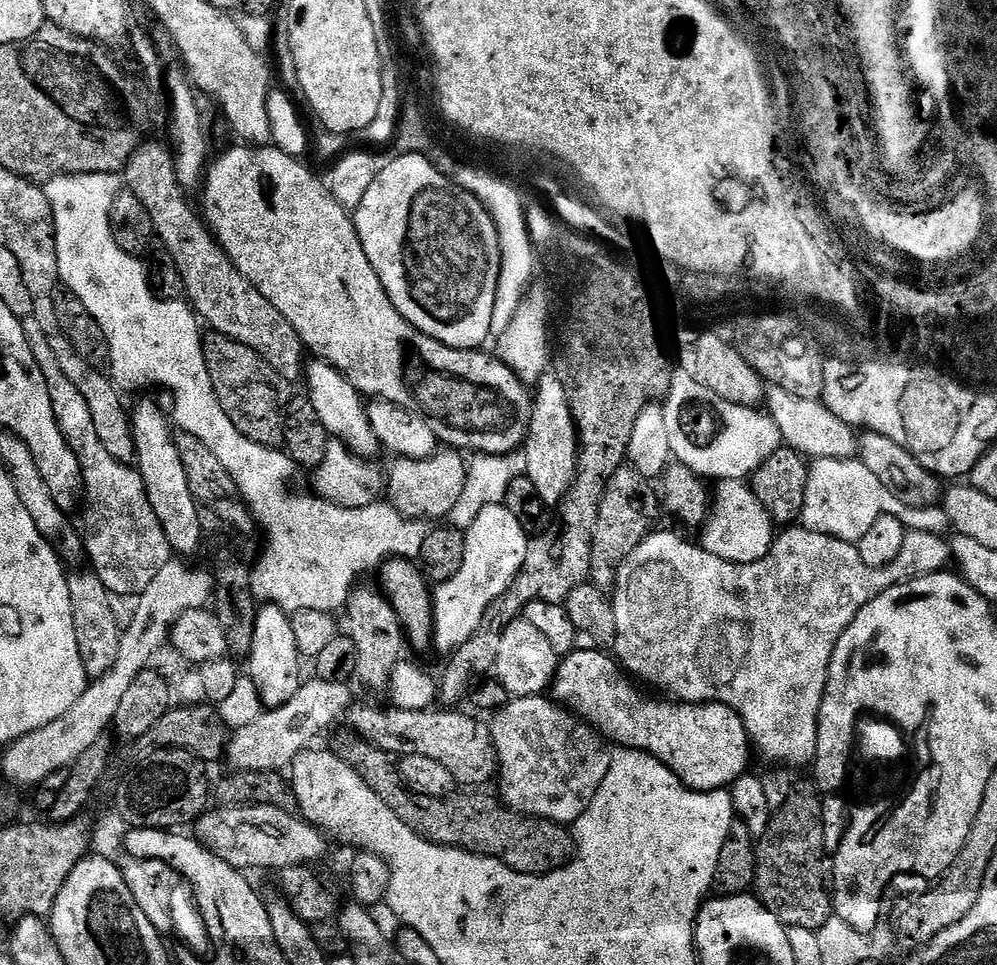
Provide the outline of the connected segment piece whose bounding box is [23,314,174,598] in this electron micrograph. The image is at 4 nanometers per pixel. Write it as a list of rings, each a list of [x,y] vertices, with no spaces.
[[[35,314],[23,317],[23,322],[30,350],[34,350],[34,358],[46,378],[46,386],[50,386],[50,406],[54,406],[54,418],[66,442],[70,442],[70,450],[74,450],[78,466],[82,466],[82,539],[87,559],[92,559],[91,567],[97,578],[113,597],[139,597],[146,586],[154,582],[158,570],[162,570],[162,566],[173,559],[174,553],[166,538],[166,530],[162,530],[162,522],[158,522],[158,514],[154,514],[154,506],[150,506],[150,498],[139,471],[131,464],[118,462],[118,458],[111,456],[106,446],[102,446],[98,433],[94,431],[94,418],[90,418],[90,406],[86,406],[86,398],[82,398],[78,386],[74,386],[74,382],[66,378],[62,366],[58,366],[58,358],[54,358],[54,350],[50,350],[42,322],[38,322]]]

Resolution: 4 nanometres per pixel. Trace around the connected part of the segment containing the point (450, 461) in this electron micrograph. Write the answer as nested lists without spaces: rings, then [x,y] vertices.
[[[442,448],[424,461],[399,457],[393,463],[386,478],[389,503],[408,519],[436,522],[432,520],[449,517],[464,492],[467,474],[467,461],[459,451]]]

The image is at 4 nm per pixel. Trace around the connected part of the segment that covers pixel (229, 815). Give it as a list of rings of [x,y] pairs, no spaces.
[[[253,804],[242,808],[229,808],[227,806],[217,807],[217,812],[213,810],[205,811],[199,820],[195,821],[195,835],[204,847],[210,849],[218,858],[222,858],[231,868],[249,870],[248,868],[293,868],[299,864],[305,866],[315,865],[315,860],[320,860],[328,852],[328,844],[325,833],[316,825],[308,823],[299,815],[293,814],[286,808],[275,808],[275,806],[262,806]]]

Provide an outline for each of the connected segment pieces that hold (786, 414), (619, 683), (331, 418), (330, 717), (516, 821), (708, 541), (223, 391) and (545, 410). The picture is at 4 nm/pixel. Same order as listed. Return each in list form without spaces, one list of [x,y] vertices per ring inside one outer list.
[[[775,384],[765,393],[766,408],[776,424],[783,443],[807,459],[842,458],[853,459],[859,451],[859,439],[855,429],[835,415],[821,401],[798,398]]]
[[[577,647],[559,661],[550,692],[605,740],[661,760],[693,792],[727,789],[749,771],[748,759],[754,756],[754,749],[742,718],[733,708],[725,704],[681,704],[655,695],[643,696],[635,688],[633,677],[611,655],[604,653],[607,651],[587,647]]]
[[[313,359],[307,365],[307,380],[307,395],[314,402],[314,410],[318,410],[318,418],[322,426],[326,426],[329,437],[340,440],[357,456],[376,458],[376,455],[381,455],[380,440],[368,421],[368,410],[359,390],[337,368],[330,366],[325,360]]]
[[[311,678],[311,679],[312,680],[306,681],[305,684],[303,681],[303,683],[301,683],[299,685],[299,687],[297,687],[295,689],[295,691],[293,691],[292,697],[290,698],[290,702],[286,702],[285,704],[283,704],[282,706],[280,706],[278,708],[267,709],[266,711],[263,712],[263,714],[261,716],[259,716],[258,718],[254,718],[254,722],[250,722],[250,726],[242,726],[241,728],[237,728],[237,729],[235,729],[235,731],[233,731],[231,733],[231,735],[229,735],[226,760],[227,760],[227,763],[230,762],[233,764],[231,767],[233,769],[235,769],[235,771],[237,771],[237,772],[278,772],[278,773],[283,773],[285,771],[285,769],[287,769],[290,765],[292,765],[296,755],[298,755],[299,752],[305,751],[305,749],[307,749],[309,747],[309,745],[311,745],[308,743],[310,743],[311,740],[315,738],[315,736],[322,735],[323,732],[326,731],[327,728],[330,727],[331,724],[334,723],[335,720],[339,718],[339,716],[340,716],[340,719],[347,717],[348,710],[349,710],[349,708],[352,707],[352,705],[354,703],[354,697],[352,697],[352,692],[350,690],[351,687],[349,687],[348,684],[335,684],[334,682],[326,682],[325,680],[322,680],[319,678]]]
[[[347,735],[336,744],[335,751],[340,759],[345,760],[360,775],[362,782],[366,782],[366,786],[374,790],[374,794],[378,794],[378,798],[382,798],[382,802],[386,802],[386,806],[390,806],[390,810],[394,810],[394,814],[398,814],[398,818],[402,818],[402,822],[410,826],[410,830],[414,830],[414,834],[426,838],[432,844],[440,844],[444,848],[461,848],[463,852],[472,852],[476,856],[489,856],[495,860],[501,860],[515,872],[521,872],[527,876],[545,876],[548,872],[557,872],[559,868],[566,867],[576,857],[575,835],[565,825],[555,824],[553,820],[537,820],[534,816],[515,812],[495,795],[492,797],[480,796],[484,794],[464,794],[468,796],[455,794],[448,797],[430,797],[424,793],[415,792],[401,776],[393,753],[374,746],[370,741],[363,740],[361,736]]]
[[[721,480],[715,487],[710,500],[714,515],[703,529],[705,532],[698,537],[700,547],[726,562],[735,564],[749,564],[766,558],[778,535],[777,525],[766,506],[758,502],[758,498],[744,480]]]
[[[209,331],[203,337],[206,370],[214,386],[214,394],[226,410],[226,418],[238,426],[246,438],[267,448],[279,449],[284,443],[284,414],[290,399],[284,393],[286,382],[250,346],[234,342],[220,332]]]
[[[545,374],[534,388],[532,401],[532,425],[528,427],[528,438],[522,449],[527,459],[526,480],[532,483],[534,491],[540,495],[544,504],[558,506],[563,502],[564,496],[576,481],[576,468],[580,464],[580,438],[576,435],[576,423],[570,410],[570,402],[566,398],[566,390],[562,386],[559,376]]]

